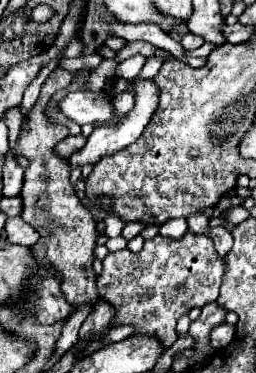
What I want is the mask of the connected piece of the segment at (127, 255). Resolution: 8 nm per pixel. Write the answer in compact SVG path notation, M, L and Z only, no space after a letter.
M186 233L182 239L170 239L156 235L154 239L144 243L144 249L140 253L130 253L130 249L118 251L118 253L108 253L108 257L102 261L104 269L96 279L98 295L102 301L110 303L114 307L114 325L132 325L136 335L148 335L156 337L164 349L168 349L176 339L176 321L186 315L192 307L204 307L206 303L212 303L218 299L218 289L222 275L226 271L226 259L222 259L214 251L214 243L206 235L194 235Z

